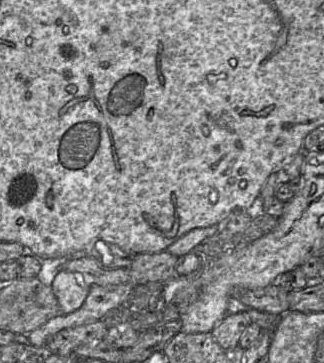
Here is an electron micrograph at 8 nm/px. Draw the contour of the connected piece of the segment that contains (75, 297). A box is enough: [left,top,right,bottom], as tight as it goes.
[52,270,90,314]

